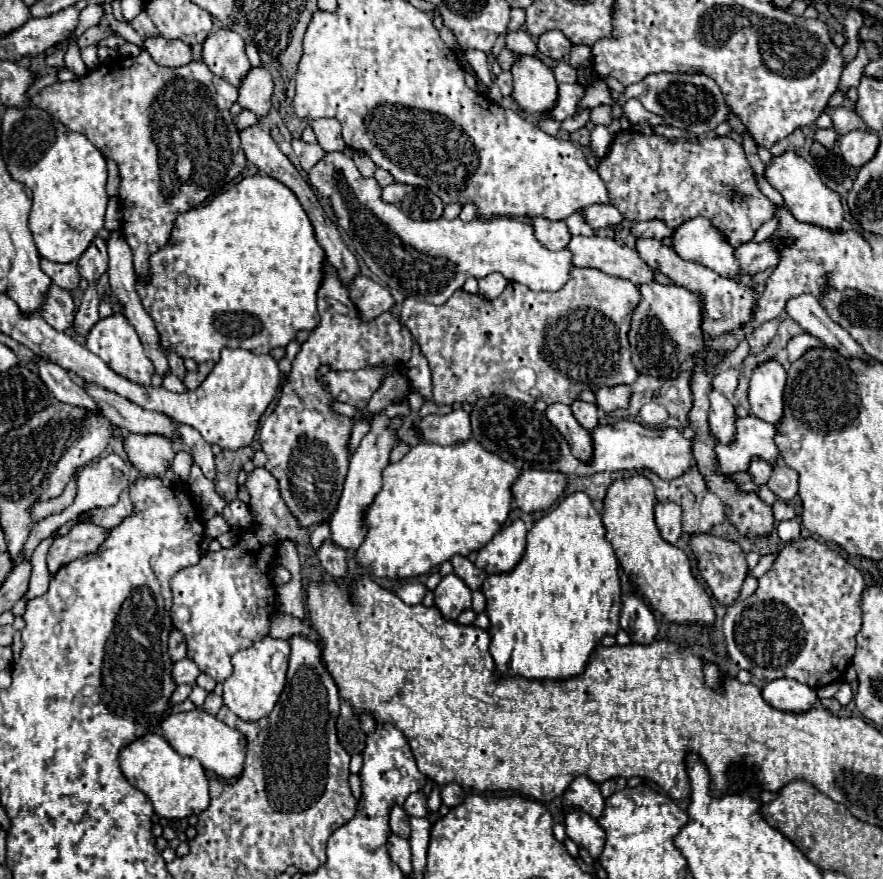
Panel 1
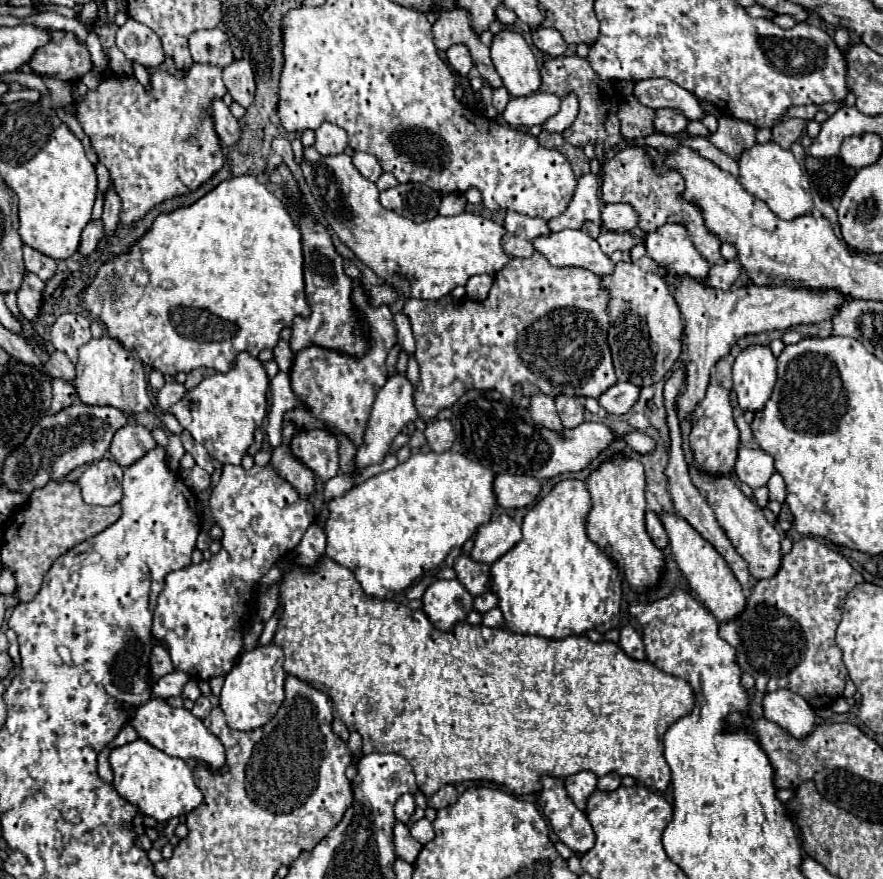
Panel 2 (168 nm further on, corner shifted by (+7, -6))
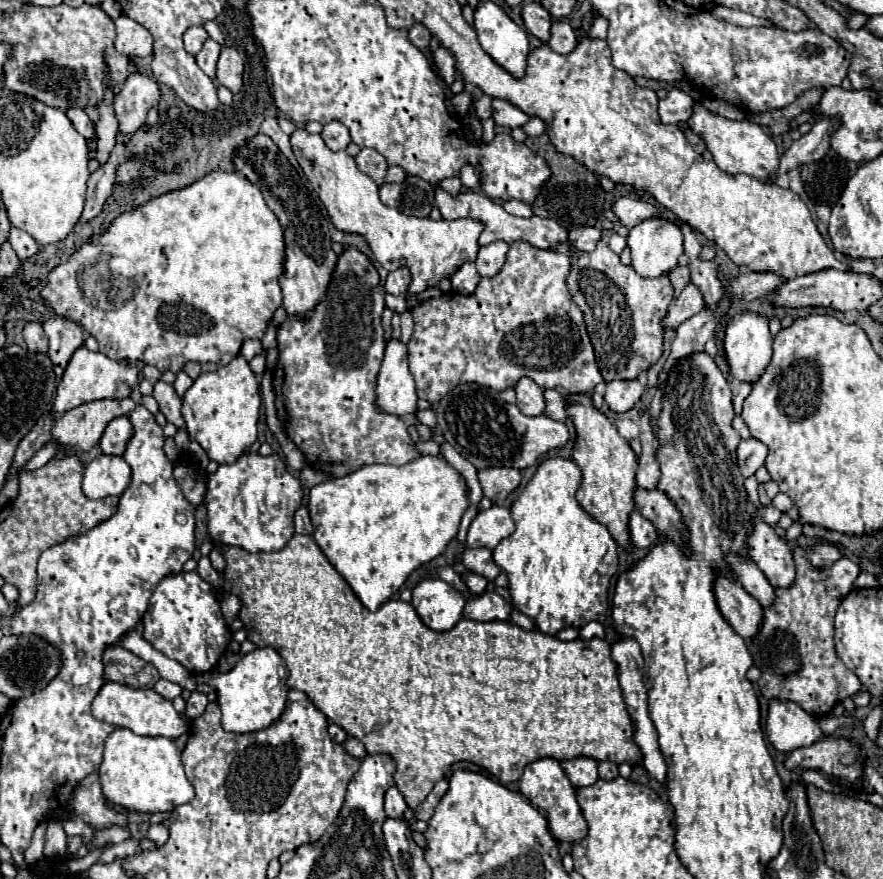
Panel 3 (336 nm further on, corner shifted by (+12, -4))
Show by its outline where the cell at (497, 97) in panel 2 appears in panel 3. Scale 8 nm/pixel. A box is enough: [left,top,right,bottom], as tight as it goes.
[474,96,492,120]

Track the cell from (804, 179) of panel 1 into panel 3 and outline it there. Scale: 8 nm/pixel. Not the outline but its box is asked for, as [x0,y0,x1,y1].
[688,102,778,182]

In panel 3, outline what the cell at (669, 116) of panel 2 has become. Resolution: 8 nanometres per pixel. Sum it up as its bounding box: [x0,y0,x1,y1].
[658,88,694,124]

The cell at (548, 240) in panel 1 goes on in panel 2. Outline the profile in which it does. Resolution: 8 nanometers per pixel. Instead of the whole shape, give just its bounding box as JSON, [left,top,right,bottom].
[503,210,551,258]

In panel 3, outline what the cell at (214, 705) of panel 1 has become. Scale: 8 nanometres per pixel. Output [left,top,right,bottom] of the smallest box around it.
[186,690,208,720]

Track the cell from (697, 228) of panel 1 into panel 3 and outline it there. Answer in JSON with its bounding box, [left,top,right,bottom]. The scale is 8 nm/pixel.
[628,218,684,276]

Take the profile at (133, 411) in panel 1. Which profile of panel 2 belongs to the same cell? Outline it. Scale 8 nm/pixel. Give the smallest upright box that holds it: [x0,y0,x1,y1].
[45,350,75,388]

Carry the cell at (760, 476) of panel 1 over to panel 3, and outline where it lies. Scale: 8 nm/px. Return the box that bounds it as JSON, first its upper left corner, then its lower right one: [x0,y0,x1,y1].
[738,438,768,478]

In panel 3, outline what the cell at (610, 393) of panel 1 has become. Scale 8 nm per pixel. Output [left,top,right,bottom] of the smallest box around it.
[606,380,644,412]

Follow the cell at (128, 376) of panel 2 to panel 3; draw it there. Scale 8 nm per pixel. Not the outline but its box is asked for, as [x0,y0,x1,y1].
[50,346,138,420]

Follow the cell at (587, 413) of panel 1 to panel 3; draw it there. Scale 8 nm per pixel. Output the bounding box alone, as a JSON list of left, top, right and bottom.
[544,390,568,422]

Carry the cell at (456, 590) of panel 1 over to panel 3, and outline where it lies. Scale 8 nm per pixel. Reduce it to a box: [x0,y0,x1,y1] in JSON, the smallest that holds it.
[410,578,466,632]

